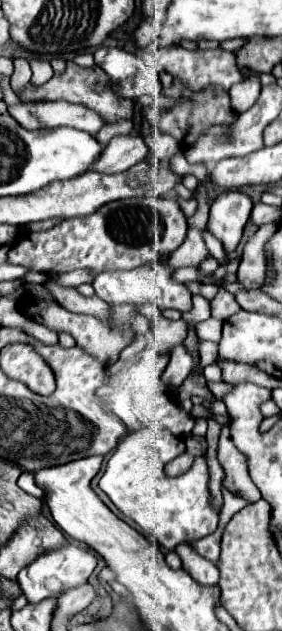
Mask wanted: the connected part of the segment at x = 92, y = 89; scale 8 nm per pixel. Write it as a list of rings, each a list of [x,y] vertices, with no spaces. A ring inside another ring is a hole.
[[[68,63],[66,71],[62,75],[54,75],[48,83],[44,83],[40,87],[28,85],[26,91],[20,95],[20,99],[22,101],[68,101],[68,103],[78,103],[78,105],[84,105],[88,109],[98,111],[98,115],[104,119],[104,123],[116,123],[120,119],[132,119],[134,117],[134,103],[130,99],[116,97],[110,91],[108,75],[96,65],[90,67],[90,69],[84,69],[84,67],[78,67],[76,63]]]

